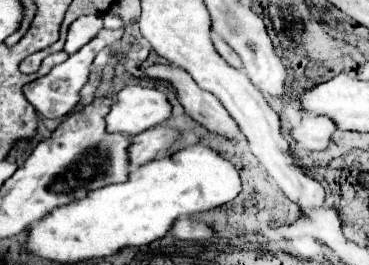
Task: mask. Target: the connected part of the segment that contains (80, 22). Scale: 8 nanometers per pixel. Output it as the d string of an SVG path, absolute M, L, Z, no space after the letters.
M80 16L68 28L64 52L74 54L76 50L80 50L80 46L90 42L100 32L100 28L102 28L102 16Z

